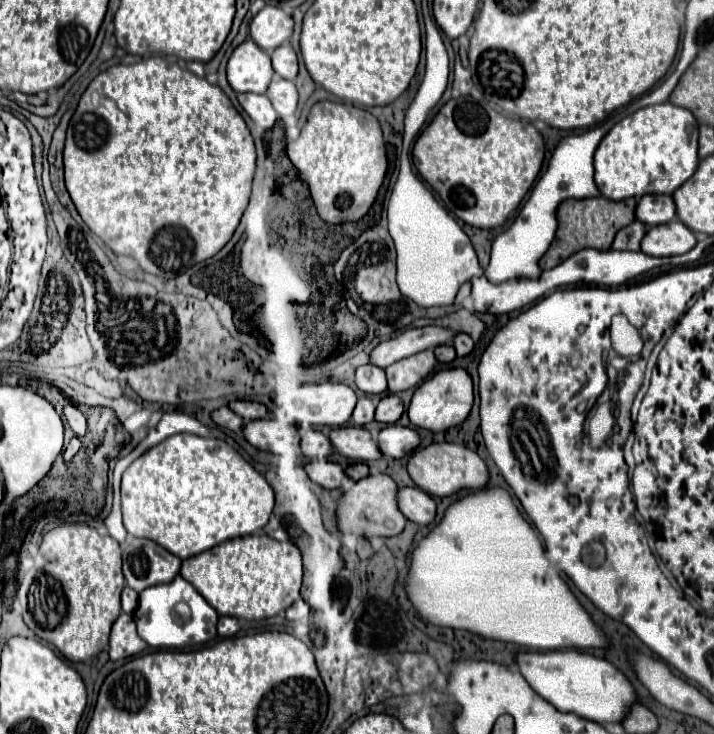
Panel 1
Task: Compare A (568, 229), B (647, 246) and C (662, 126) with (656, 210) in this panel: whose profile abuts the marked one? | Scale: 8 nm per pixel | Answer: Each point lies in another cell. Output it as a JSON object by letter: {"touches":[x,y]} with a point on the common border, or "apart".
{"A":{"touches":[636,208]},"B":{"touches":[662,223]},"C":{"touches":[655,194]}}

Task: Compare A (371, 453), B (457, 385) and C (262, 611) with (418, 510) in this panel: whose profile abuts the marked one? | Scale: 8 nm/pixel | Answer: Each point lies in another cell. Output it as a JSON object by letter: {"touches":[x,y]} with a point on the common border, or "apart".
{"A":"apart","B":"apart","C":"apart"}

